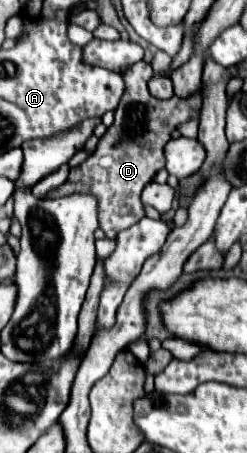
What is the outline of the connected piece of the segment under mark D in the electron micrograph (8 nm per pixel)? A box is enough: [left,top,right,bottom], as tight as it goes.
[50,62,200,238]

